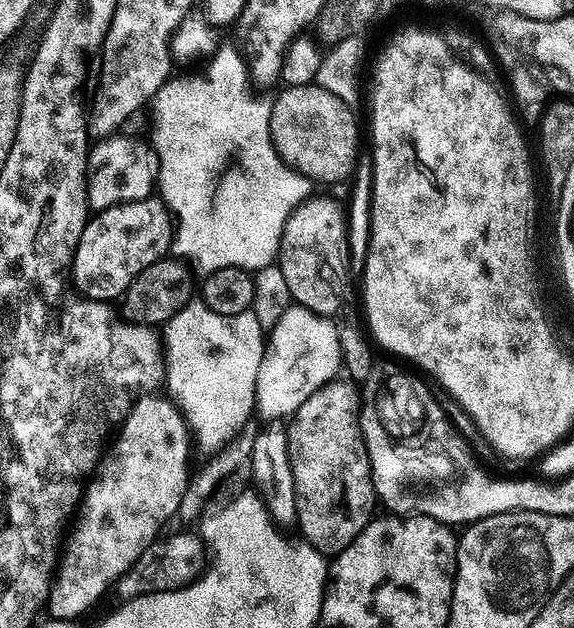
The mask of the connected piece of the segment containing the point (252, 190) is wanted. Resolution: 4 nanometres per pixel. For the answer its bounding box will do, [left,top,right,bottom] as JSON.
[149,45,312,261]

